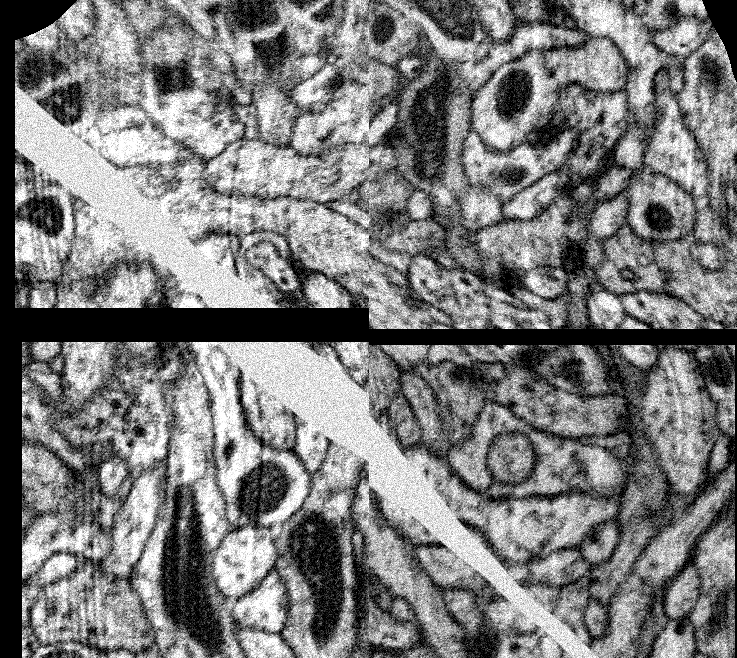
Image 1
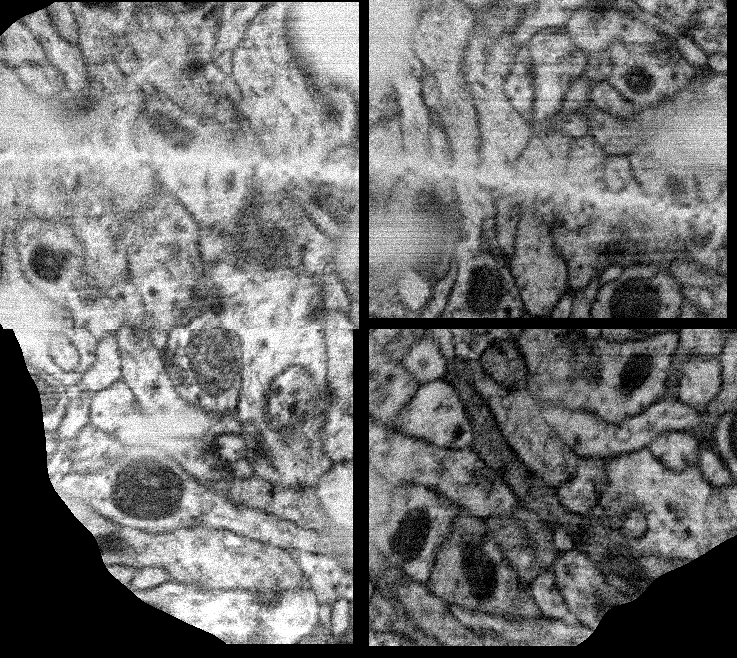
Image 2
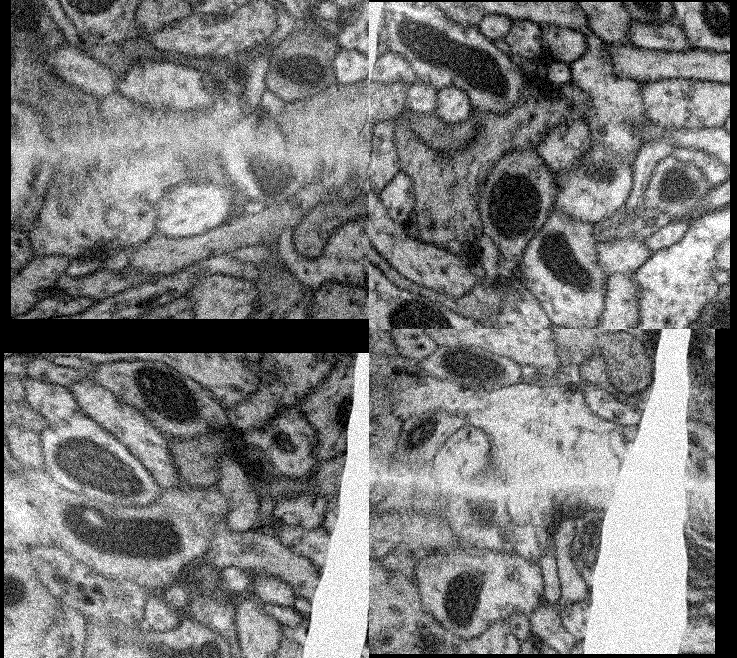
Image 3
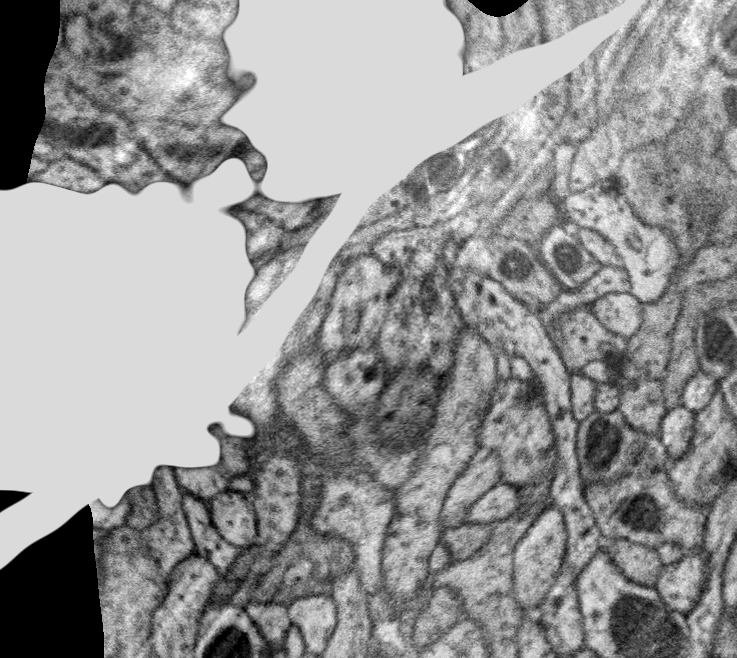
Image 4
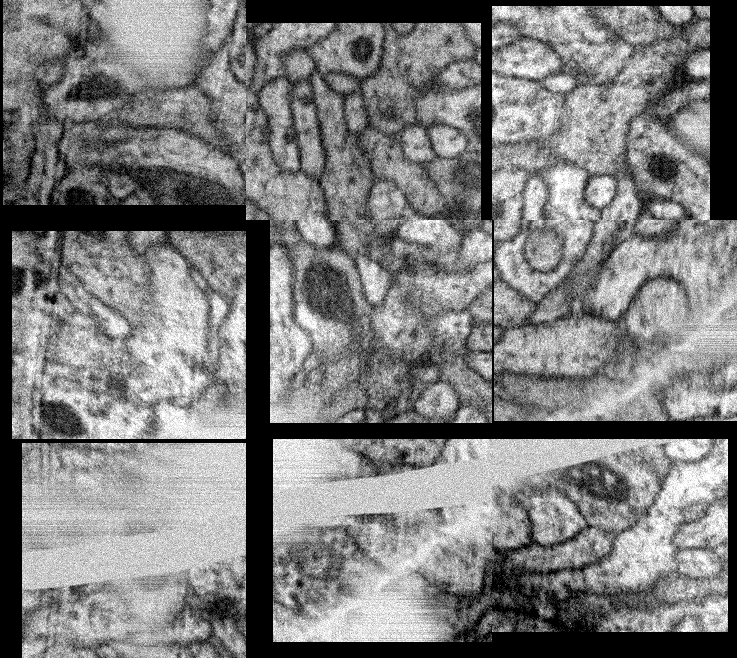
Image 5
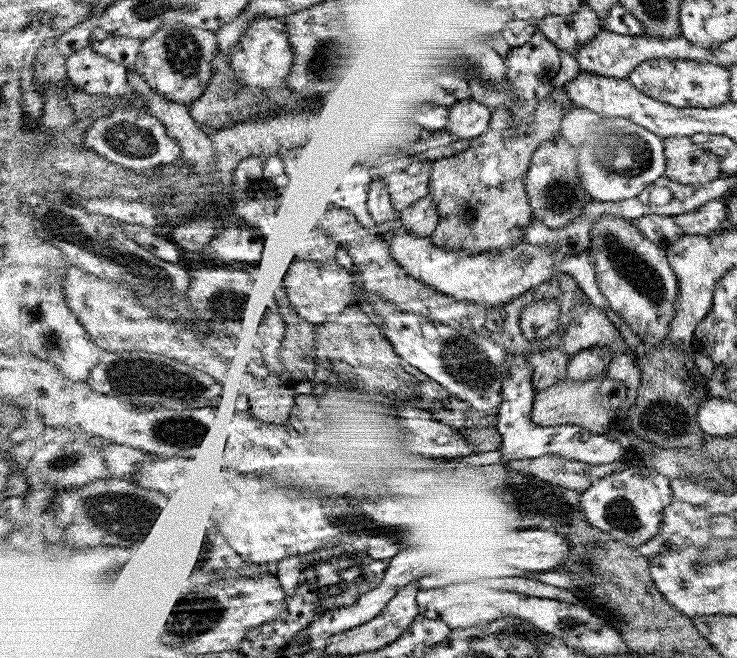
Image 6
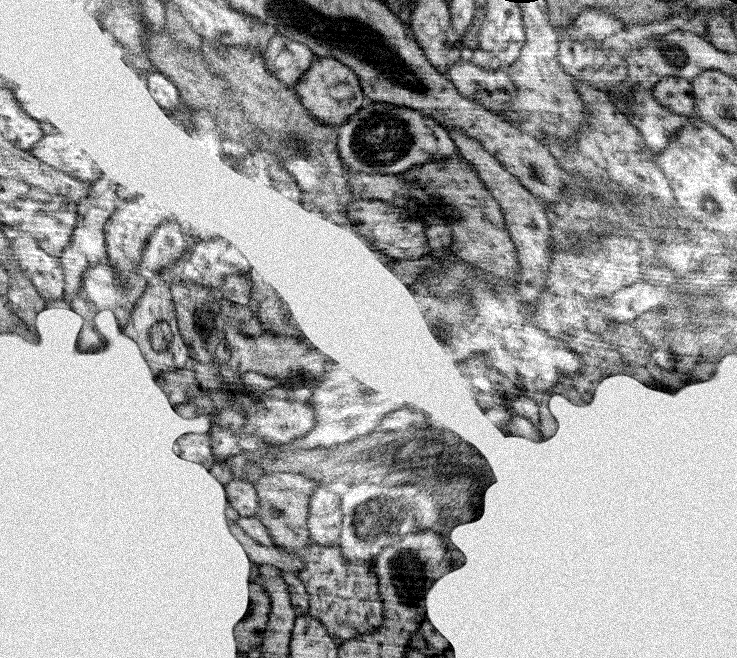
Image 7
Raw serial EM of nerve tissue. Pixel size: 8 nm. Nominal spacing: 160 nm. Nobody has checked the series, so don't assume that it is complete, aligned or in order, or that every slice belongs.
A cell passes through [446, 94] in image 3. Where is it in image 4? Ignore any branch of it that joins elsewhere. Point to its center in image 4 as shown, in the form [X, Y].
[676, 430]

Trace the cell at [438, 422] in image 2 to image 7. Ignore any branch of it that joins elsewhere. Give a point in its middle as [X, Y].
[380, 138]

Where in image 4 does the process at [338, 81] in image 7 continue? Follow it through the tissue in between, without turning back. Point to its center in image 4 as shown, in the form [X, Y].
[233, 518]

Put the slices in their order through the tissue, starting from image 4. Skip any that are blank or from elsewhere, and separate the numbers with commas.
4, 6, 3, 2, 5, 1, 7

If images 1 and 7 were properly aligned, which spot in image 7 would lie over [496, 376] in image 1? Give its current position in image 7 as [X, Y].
[201, 391]

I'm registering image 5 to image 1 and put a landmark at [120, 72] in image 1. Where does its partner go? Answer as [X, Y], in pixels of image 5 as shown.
[51, 454]

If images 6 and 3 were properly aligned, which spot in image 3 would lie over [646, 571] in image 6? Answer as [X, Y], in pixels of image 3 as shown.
[287, 223]

